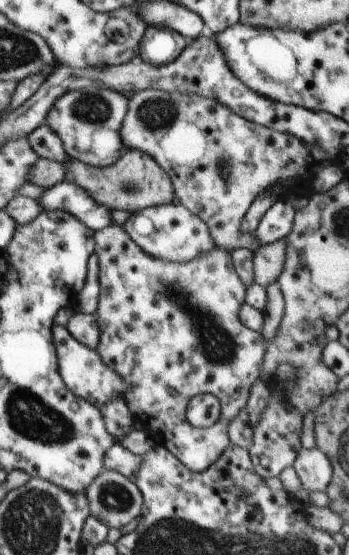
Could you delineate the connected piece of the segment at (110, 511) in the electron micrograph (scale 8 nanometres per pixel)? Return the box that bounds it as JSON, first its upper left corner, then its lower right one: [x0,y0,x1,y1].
[86,469,144,528]

